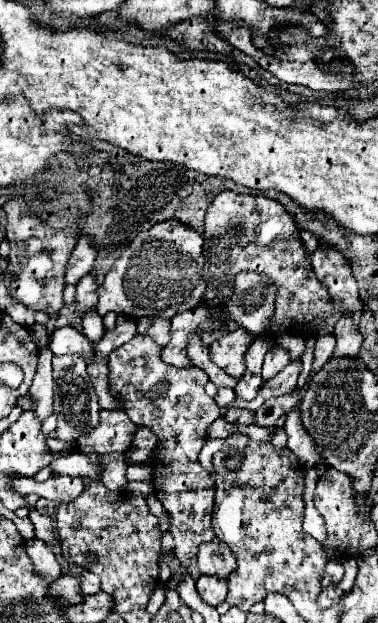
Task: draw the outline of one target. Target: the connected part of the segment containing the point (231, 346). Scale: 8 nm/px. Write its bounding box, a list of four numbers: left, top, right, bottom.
[209,331,254,377]

